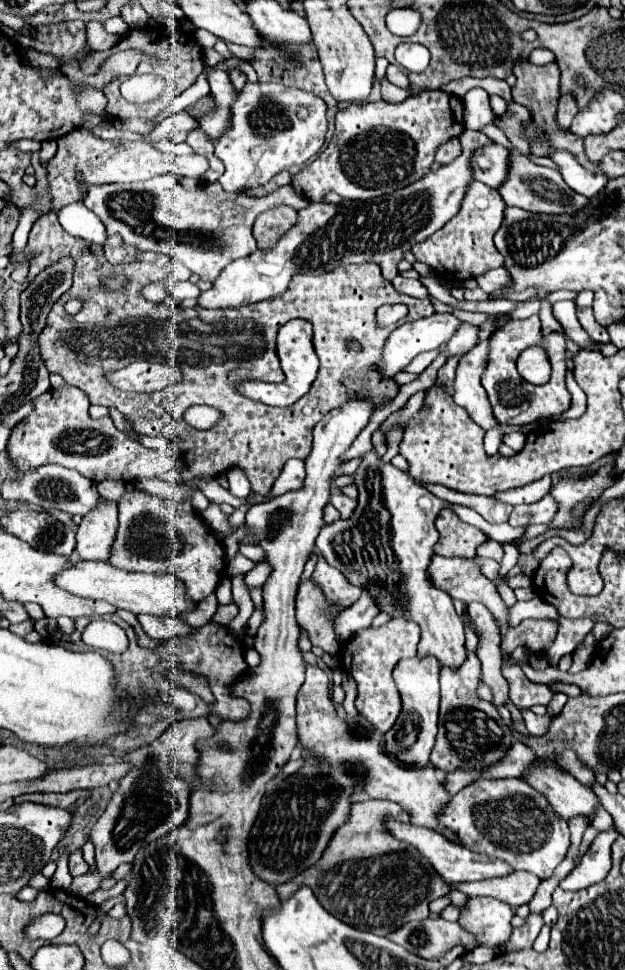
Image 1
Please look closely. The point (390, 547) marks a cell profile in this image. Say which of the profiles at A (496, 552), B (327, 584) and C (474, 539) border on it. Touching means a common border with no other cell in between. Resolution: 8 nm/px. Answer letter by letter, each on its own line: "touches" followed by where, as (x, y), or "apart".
A: touches (494, 540)
B: touches (340, 572)
C: touches (460, 520)

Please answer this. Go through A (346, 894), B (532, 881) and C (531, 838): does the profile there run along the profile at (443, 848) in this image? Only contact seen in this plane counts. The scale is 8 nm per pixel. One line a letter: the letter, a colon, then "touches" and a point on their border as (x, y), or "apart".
A: touches (412, 847)
B: touches (482, 878)
C: touches (486, 855)

